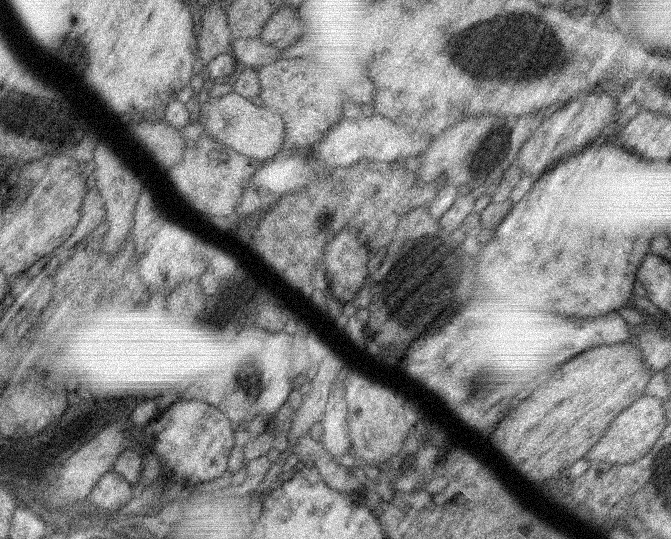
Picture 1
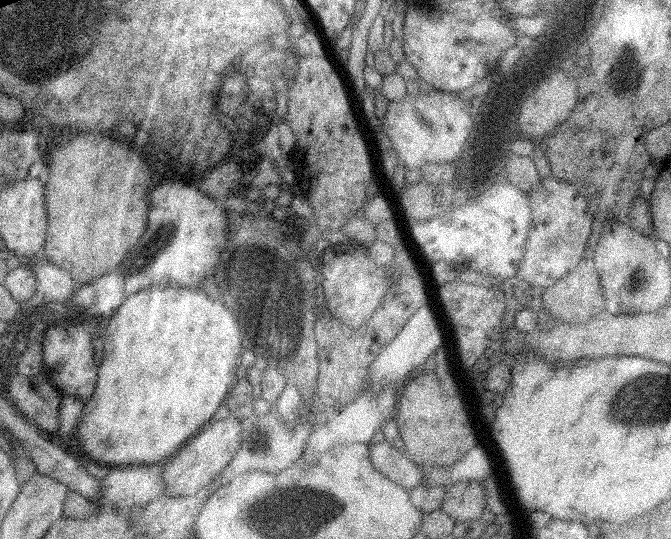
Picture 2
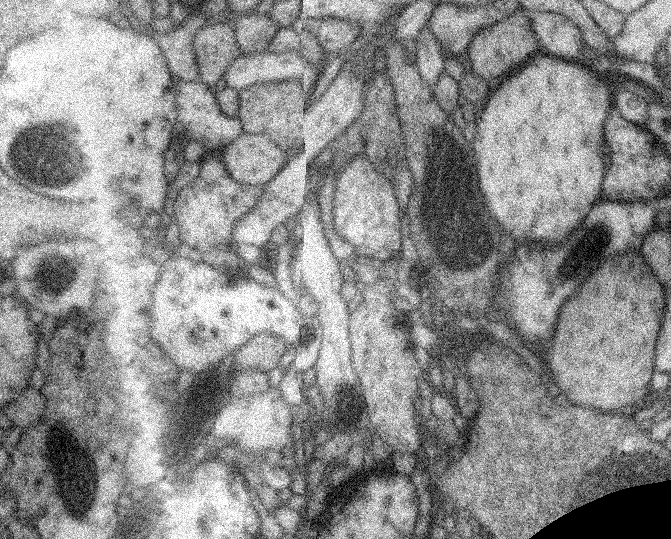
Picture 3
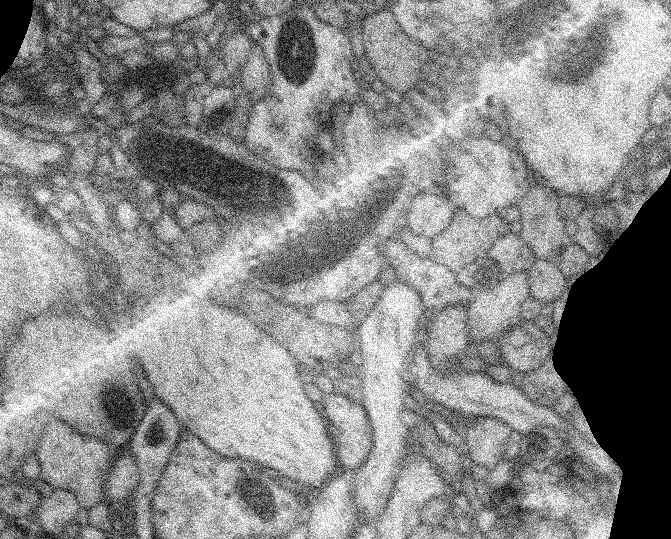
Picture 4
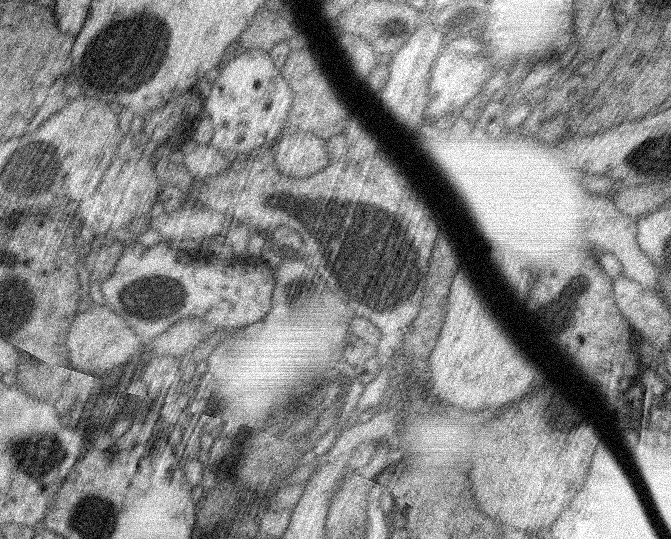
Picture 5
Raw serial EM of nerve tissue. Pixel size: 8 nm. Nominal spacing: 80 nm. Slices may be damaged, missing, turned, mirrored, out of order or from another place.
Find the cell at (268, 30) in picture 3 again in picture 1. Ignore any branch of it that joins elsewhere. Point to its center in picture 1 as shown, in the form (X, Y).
(281, 30)

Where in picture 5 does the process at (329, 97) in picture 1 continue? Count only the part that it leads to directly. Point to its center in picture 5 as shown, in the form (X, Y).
(320, 102)

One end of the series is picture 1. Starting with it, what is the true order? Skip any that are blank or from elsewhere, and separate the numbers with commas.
1, 2, 3, 4, 5

